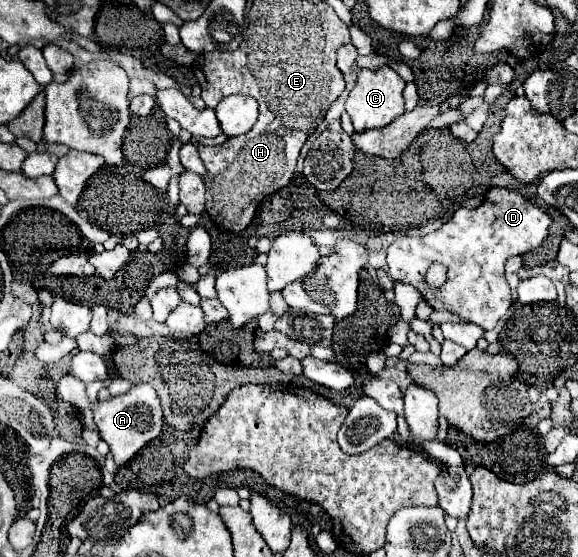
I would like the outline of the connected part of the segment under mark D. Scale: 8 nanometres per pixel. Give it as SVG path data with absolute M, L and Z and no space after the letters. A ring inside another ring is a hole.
M492 188L478 208L456 210L436 232L420 238L406 236L398 246L394 240L386 252L388 274L394 282L412 284L432 308L448 310L464 322L474 322L484 330L492 330L512 304L510 286L504 278L506 260L538 248L548 236L550 222L552 218L546 212L518 192ZM432 262L440 262L448 268L448 280L442 288L430 288L424 282L424 274Z

